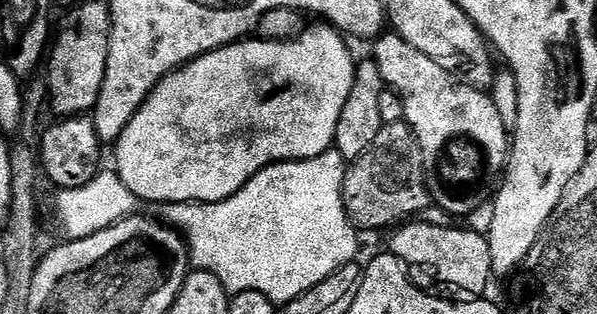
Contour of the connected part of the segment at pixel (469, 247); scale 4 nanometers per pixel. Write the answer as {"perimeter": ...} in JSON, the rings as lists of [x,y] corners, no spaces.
{"perimeter":[[[419,222],[401,223],[392,234],[391,255],[403,260],[413,269],[433,268],[442,283],[461,288],[464,291],[461,293],[487,293],[484,291],[487,290],[488,283],[494,280],[492,255],[487,235],[480,233],[479,236],[478,233],[471,232],[463,226],[443,228],[442,226],[426,226]]]}

